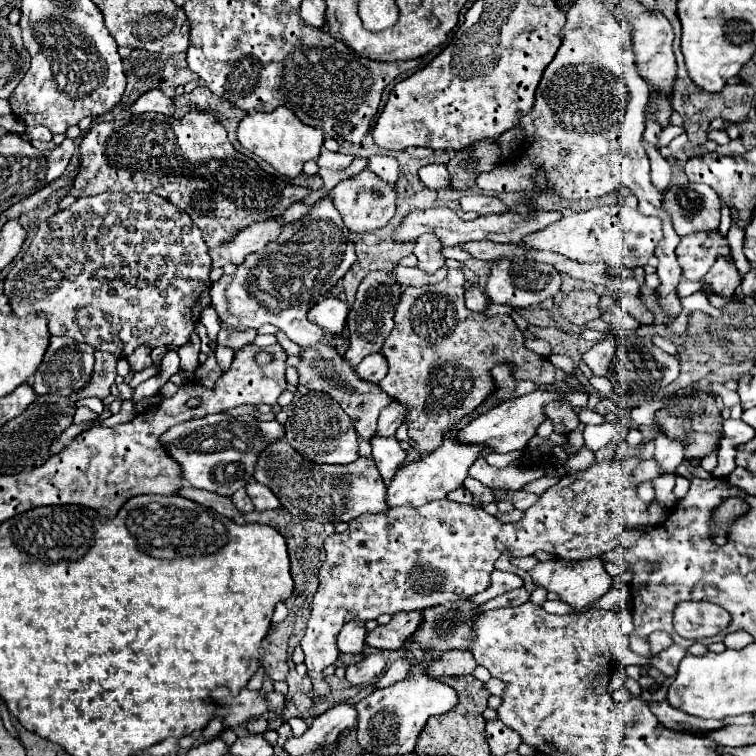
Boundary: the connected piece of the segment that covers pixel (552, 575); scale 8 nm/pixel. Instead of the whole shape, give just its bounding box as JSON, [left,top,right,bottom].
[530,557,612,611]

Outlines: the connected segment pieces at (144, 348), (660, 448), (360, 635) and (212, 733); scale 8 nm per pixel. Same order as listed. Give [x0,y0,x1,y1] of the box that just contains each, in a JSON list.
[[126,345,152,371],[654,437,682,475],[336,619,366,653],[200,717,224,739]]

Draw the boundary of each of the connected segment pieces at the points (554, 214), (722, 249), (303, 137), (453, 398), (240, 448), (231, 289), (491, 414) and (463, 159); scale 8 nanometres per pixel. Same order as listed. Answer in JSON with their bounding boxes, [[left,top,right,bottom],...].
[[394,207,562,247],[676,233,730,281],[238,107,324,179],[378,269,586,467],[160,413,284,497],[212,195,356,345],[456,389,562,453],[448,139,500,189]]

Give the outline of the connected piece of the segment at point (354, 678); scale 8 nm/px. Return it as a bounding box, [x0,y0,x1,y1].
[346,653,386,685]

